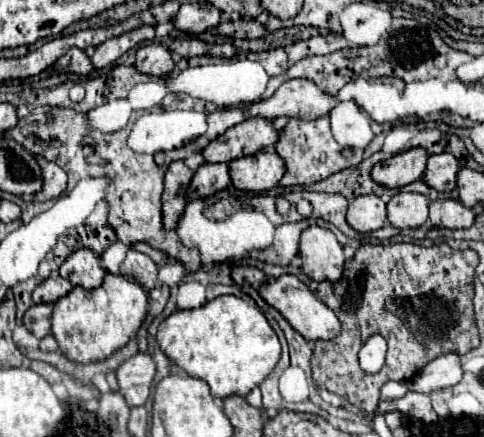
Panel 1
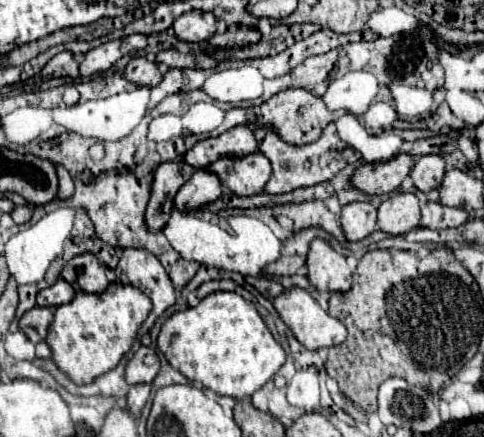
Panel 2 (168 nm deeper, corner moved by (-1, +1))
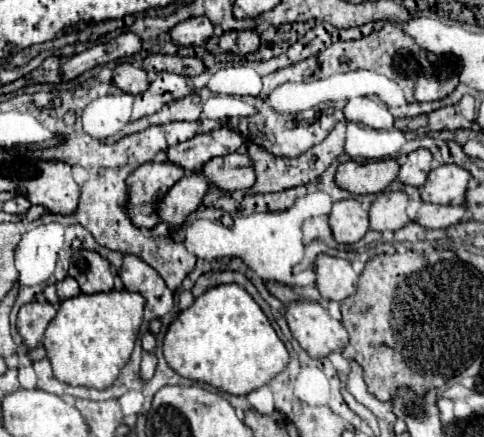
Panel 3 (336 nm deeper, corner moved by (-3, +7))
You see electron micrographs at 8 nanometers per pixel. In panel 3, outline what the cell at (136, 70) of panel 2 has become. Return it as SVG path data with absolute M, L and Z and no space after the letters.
M122 62L114 68L114 84L130 94L140 94L148 90L148 72L140 66L134 66L130 62Z

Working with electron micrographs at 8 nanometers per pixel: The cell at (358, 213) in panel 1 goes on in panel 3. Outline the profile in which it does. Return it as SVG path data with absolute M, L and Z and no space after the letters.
M354 198L334 202L330 212L330 228L340 244L354 244L370 230L368 210L364 210Z

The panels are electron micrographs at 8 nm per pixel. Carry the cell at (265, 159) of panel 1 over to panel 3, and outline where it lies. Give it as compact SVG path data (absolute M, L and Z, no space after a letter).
M234 152L212 158L204 164L202 174L220 190L226 192L248 190L256 182L256 172L252 168L252 160L248 152Z

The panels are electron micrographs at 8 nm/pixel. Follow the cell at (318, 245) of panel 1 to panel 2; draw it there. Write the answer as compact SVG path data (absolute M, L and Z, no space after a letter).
M320 238L310 244L306 266L308 280L318 292L348 292L352 288L352 272L346 258Z

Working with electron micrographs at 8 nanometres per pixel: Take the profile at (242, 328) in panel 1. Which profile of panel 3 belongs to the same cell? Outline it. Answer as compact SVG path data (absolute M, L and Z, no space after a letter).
M222 284L198 296L190 308L172 320L162 344L168 366L180 376L236 396L268 386L290 360L266 314L238 284Z

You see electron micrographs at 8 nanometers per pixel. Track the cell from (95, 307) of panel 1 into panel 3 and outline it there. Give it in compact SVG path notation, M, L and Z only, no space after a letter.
M128 290L80 294L62 302L44 334L44 346L54 376L72 386L90 386L98 390L108 388L132 354L142 314L144 296Z

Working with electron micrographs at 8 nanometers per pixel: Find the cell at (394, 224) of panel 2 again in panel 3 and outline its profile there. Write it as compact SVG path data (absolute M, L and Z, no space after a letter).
M382 192L376 196L370 208L370 228L384 232L384 230L400 230L404 228L410 218L406 208L410 198L406 192Z

